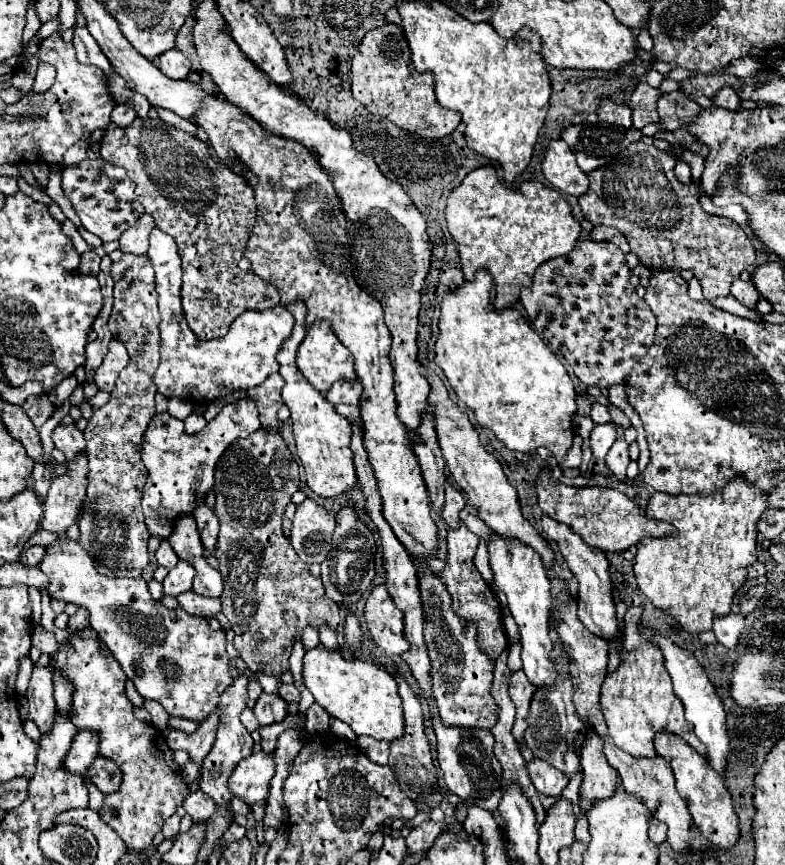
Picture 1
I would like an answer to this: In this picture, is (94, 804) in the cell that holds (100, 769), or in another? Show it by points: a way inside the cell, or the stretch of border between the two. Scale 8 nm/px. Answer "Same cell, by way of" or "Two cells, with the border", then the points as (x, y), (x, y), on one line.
Two cells, with the border (86, 782), (90, 782), (92, 785), (94, 785), (94, 787), (97, 787), (105, 795)

